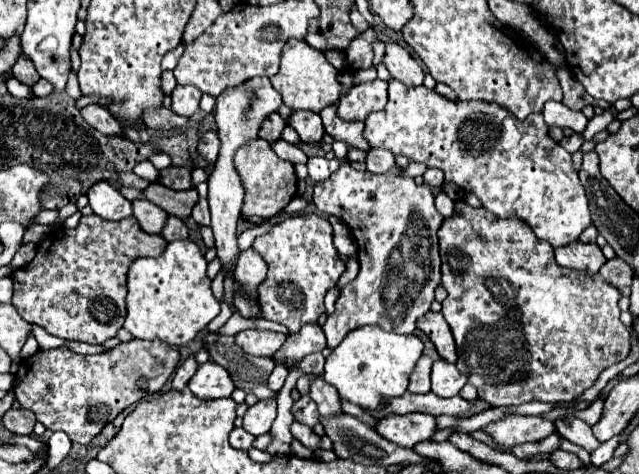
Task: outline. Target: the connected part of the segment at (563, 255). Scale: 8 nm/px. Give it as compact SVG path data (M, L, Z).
M573 241L565 247L555 249L555 257L559 265L573 267L585 273L597 273L601 265L607 261L595 243L581 243L581 241Z

